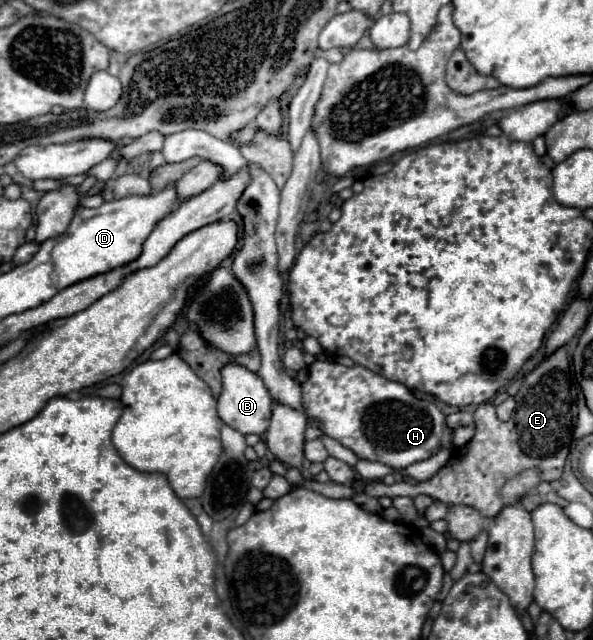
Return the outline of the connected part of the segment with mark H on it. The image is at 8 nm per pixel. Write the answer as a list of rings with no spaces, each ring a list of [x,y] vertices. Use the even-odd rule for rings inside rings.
[[[316,360],[308,370],[308,380],[302,384],[306,414],[318,418],[322,432],[354,450],[358,458],[378,460],[402,470],[414,462],[428,460],[450,442],[450,430],[438,406],[416,398],[404,384],[382,378],[364,366],[346,368]]]

